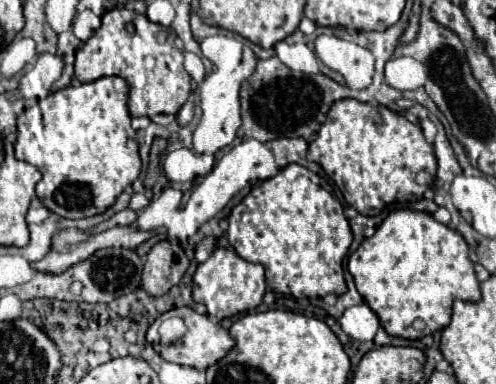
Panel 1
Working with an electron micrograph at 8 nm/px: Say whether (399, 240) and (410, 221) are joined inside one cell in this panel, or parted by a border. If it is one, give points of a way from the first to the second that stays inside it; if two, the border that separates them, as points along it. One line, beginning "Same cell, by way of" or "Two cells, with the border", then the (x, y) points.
Same cell, by way of (404, 230)

